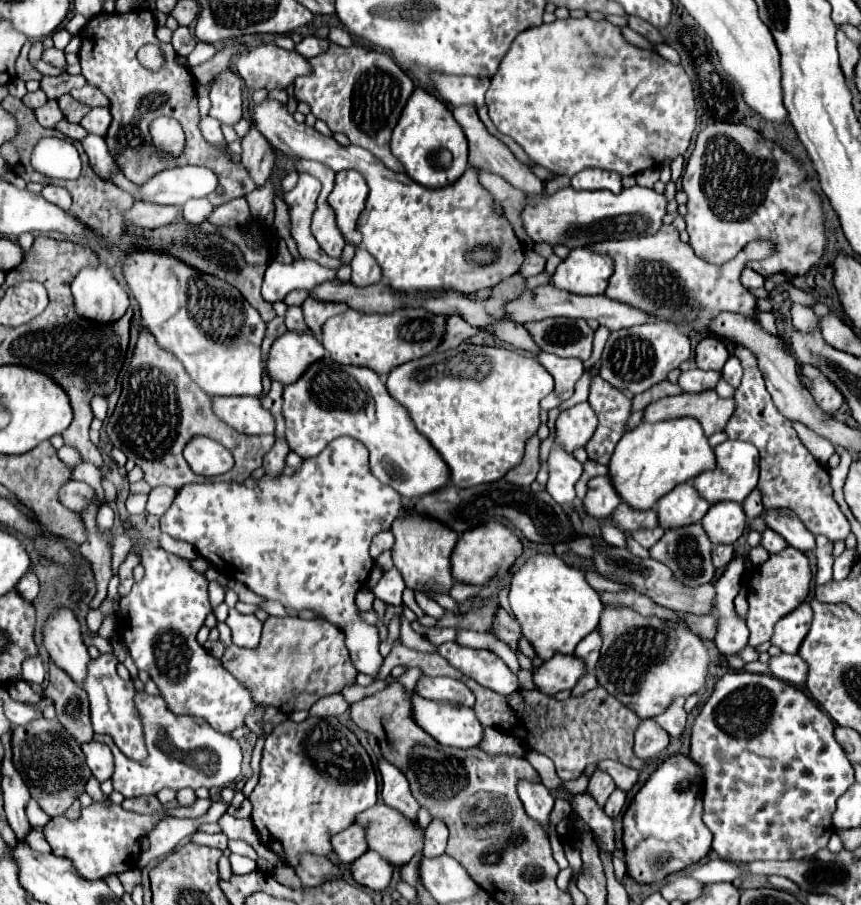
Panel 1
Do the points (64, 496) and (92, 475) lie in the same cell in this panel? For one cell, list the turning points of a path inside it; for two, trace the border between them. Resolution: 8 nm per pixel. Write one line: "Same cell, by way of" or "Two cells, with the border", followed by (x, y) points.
Two cells, with the border (72, 480), (88, 483), (94, 489), (94, 492), (98, 497), (98, 502), (100, 502), (101, 505)

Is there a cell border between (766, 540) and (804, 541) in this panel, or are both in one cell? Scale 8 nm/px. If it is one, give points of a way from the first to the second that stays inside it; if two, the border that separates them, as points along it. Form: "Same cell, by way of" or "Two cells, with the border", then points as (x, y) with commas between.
Two cells, with the border (766, 528), (779, 533), (788, 543), (788, 546)

